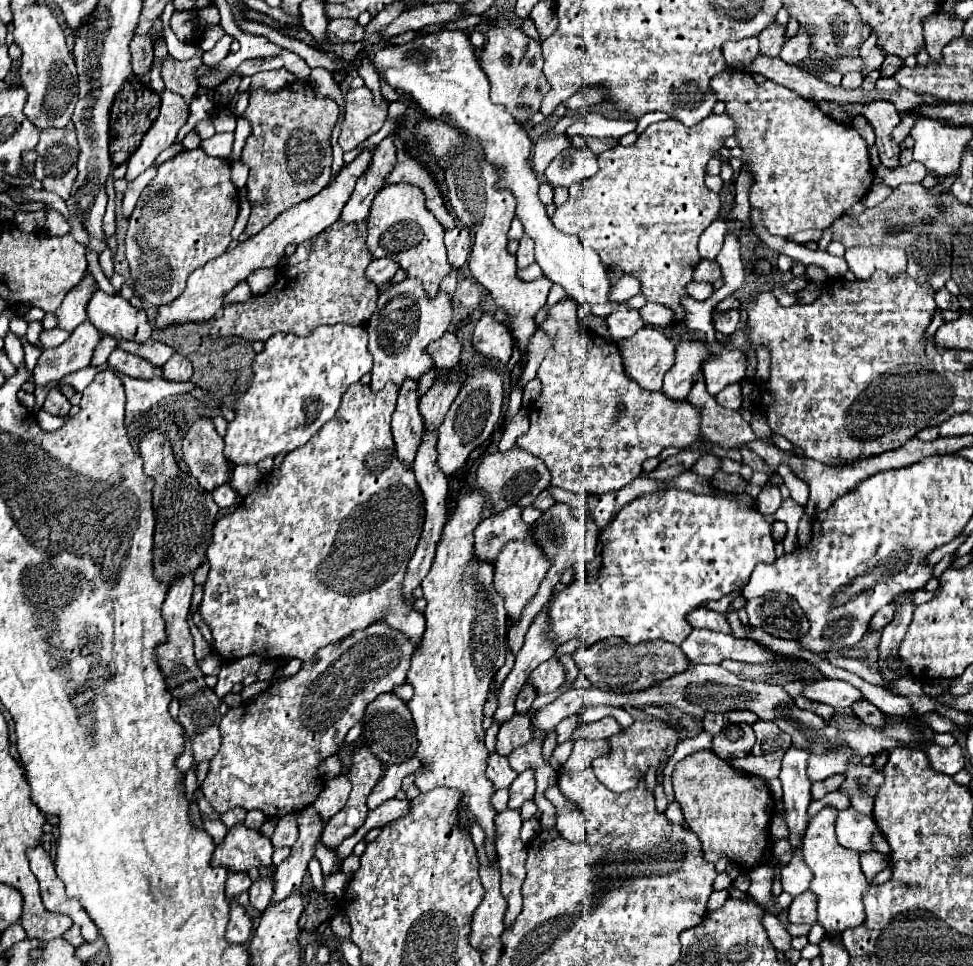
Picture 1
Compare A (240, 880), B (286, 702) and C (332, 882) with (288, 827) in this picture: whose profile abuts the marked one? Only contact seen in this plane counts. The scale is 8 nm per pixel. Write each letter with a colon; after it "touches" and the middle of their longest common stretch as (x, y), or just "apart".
A: apart
B: touches (286, 816)
C: apart

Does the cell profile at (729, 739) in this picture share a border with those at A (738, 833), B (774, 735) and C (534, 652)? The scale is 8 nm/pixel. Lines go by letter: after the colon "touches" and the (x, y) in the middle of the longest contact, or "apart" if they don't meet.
A: touches (718, 756)
B: touches (755, 737)
C: apart

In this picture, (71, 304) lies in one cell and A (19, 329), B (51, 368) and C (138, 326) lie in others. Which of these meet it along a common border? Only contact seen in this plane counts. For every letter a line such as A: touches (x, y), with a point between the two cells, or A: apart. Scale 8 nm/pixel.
A: apart
B: touches (79, 325)
C: touches (87, 305)

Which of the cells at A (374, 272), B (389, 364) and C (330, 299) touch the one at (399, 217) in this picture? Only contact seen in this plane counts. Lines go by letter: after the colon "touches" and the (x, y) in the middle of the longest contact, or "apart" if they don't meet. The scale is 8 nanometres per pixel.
A: touches (391, 258)
B: touches (423, 287)
C: touches (366, 240)

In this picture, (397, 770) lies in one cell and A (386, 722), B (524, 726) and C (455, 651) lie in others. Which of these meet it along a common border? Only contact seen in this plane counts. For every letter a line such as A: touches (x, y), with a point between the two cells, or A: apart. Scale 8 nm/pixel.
A: touches (401, 762)
B: apart
C: touches (420, 759)

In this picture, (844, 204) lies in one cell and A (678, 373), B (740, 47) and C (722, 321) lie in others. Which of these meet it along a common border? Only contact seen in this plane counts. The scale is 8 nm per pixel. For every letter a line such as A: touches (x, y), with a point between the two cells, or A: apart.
A: apart
B: touches (733, 70)
C: apart

